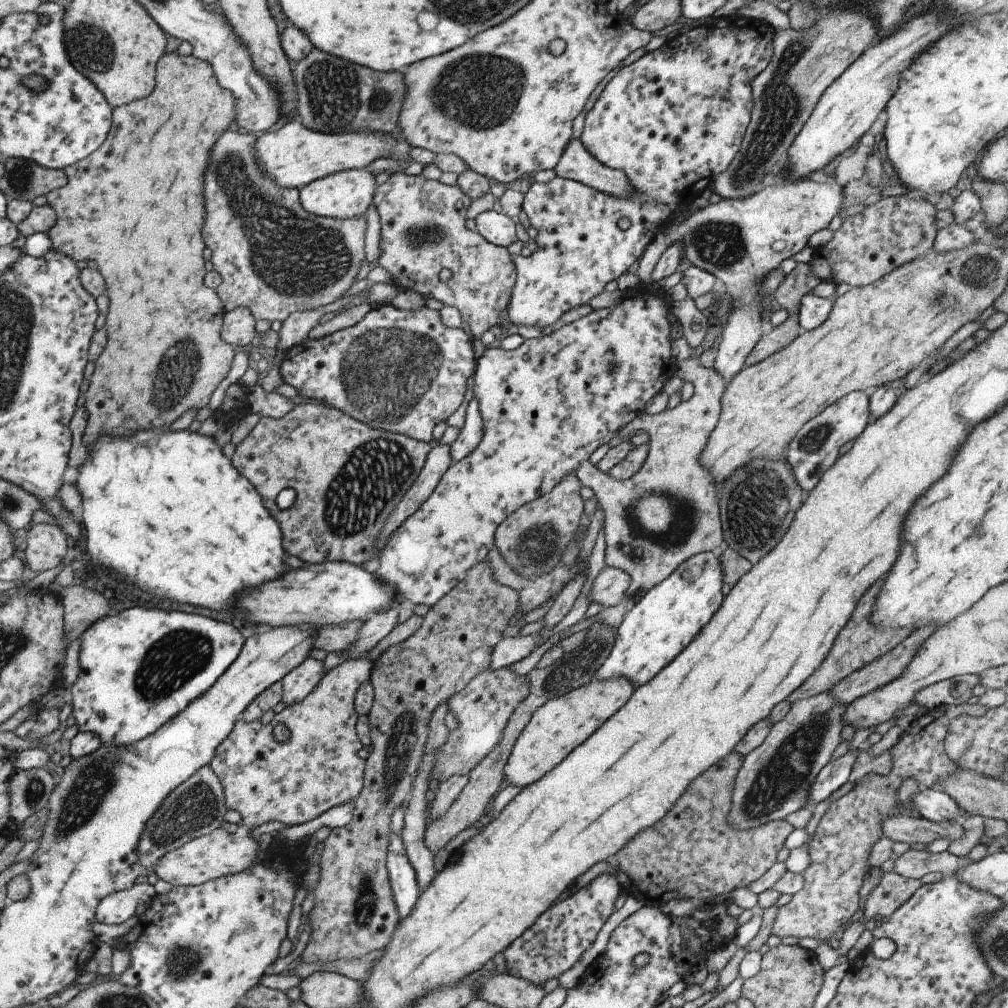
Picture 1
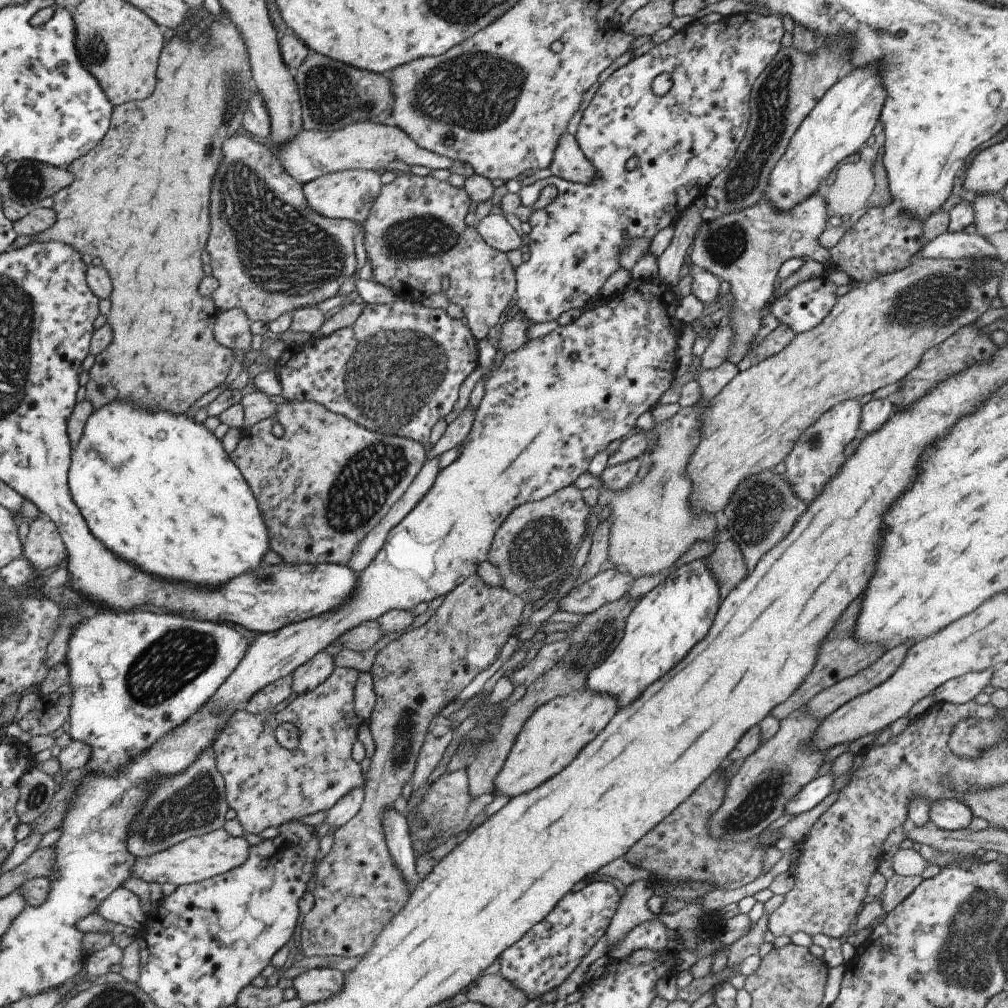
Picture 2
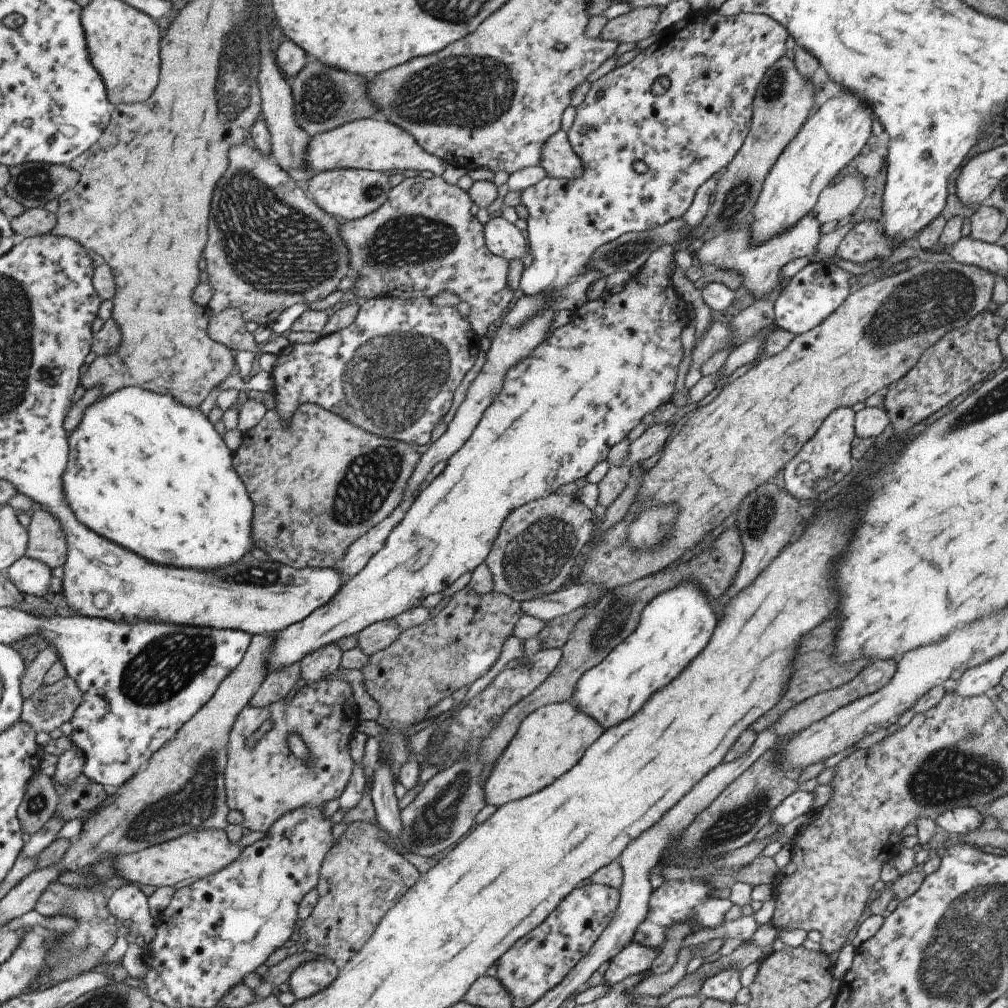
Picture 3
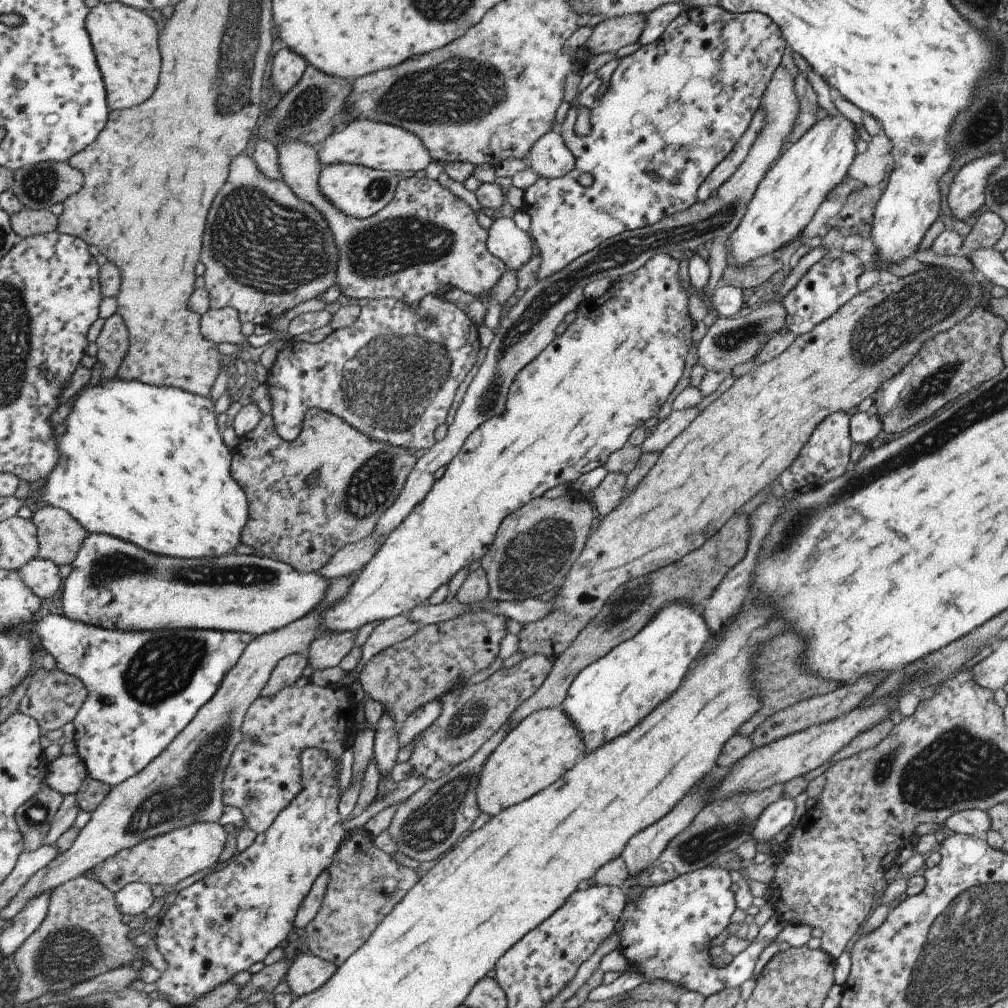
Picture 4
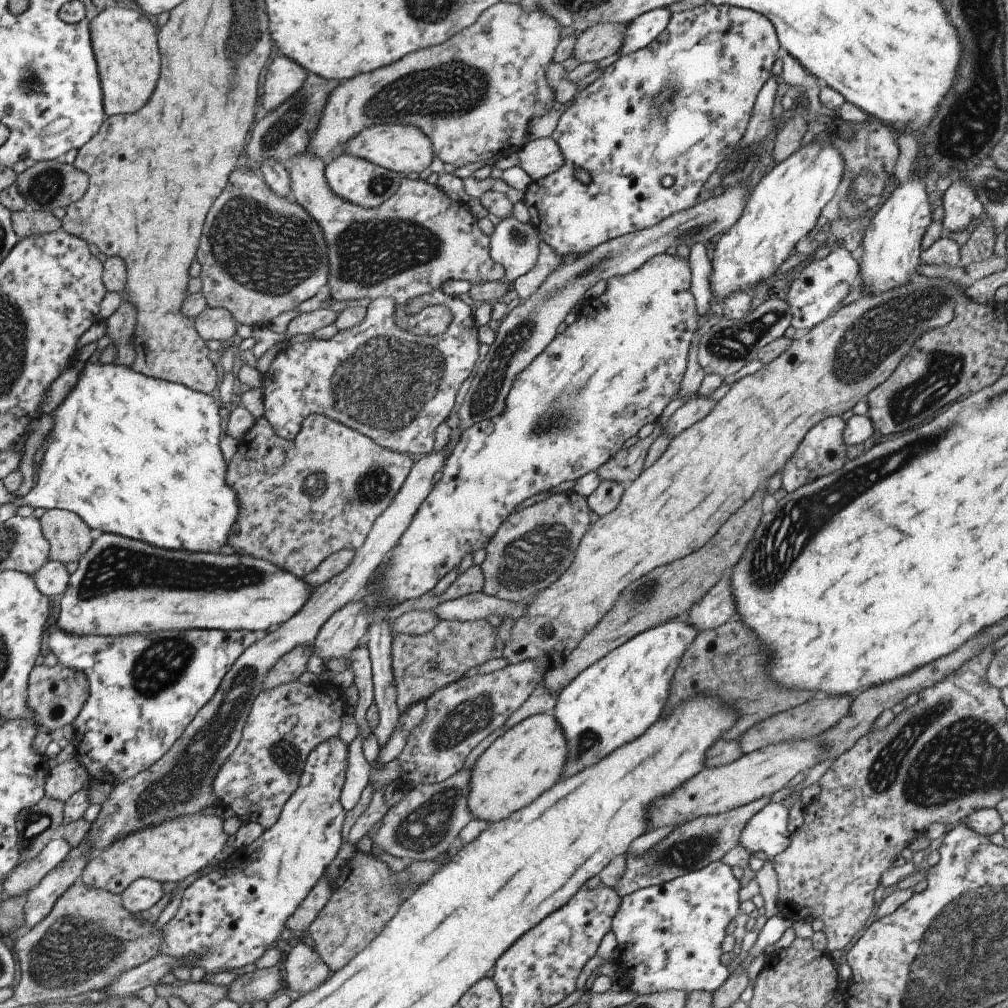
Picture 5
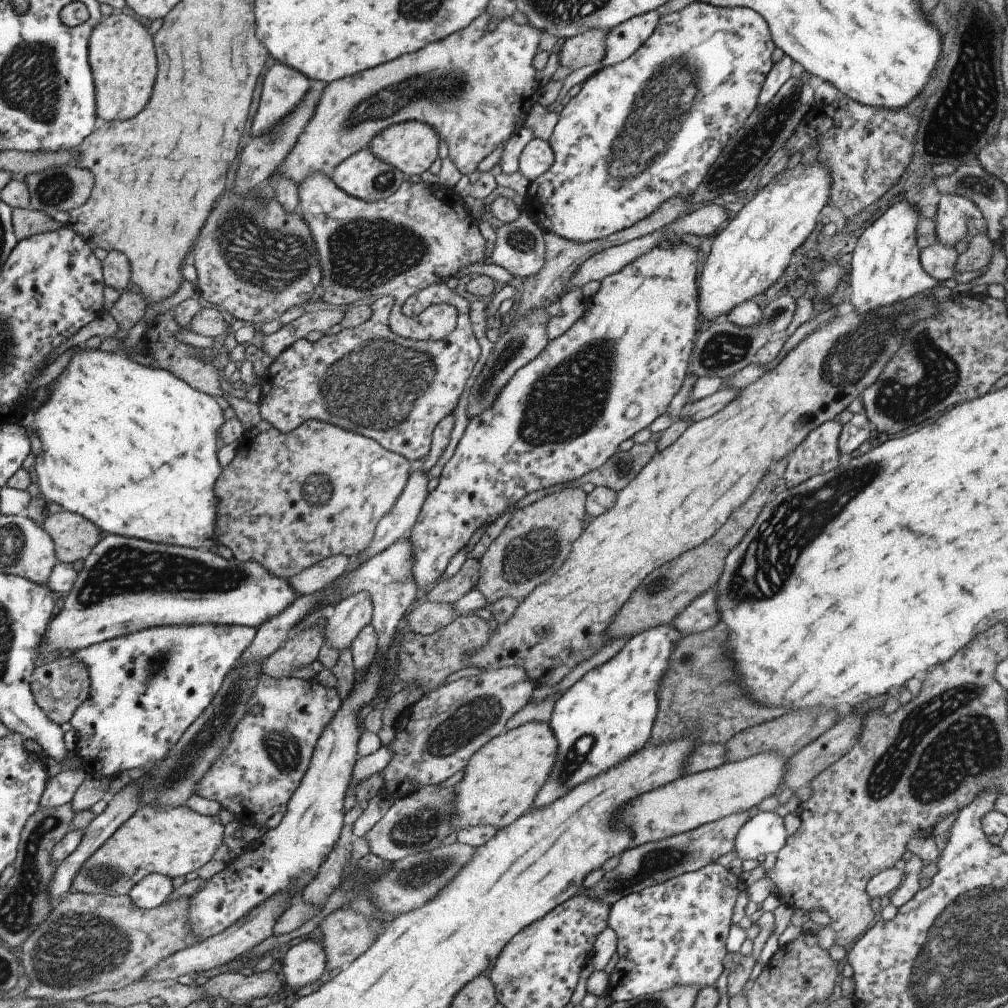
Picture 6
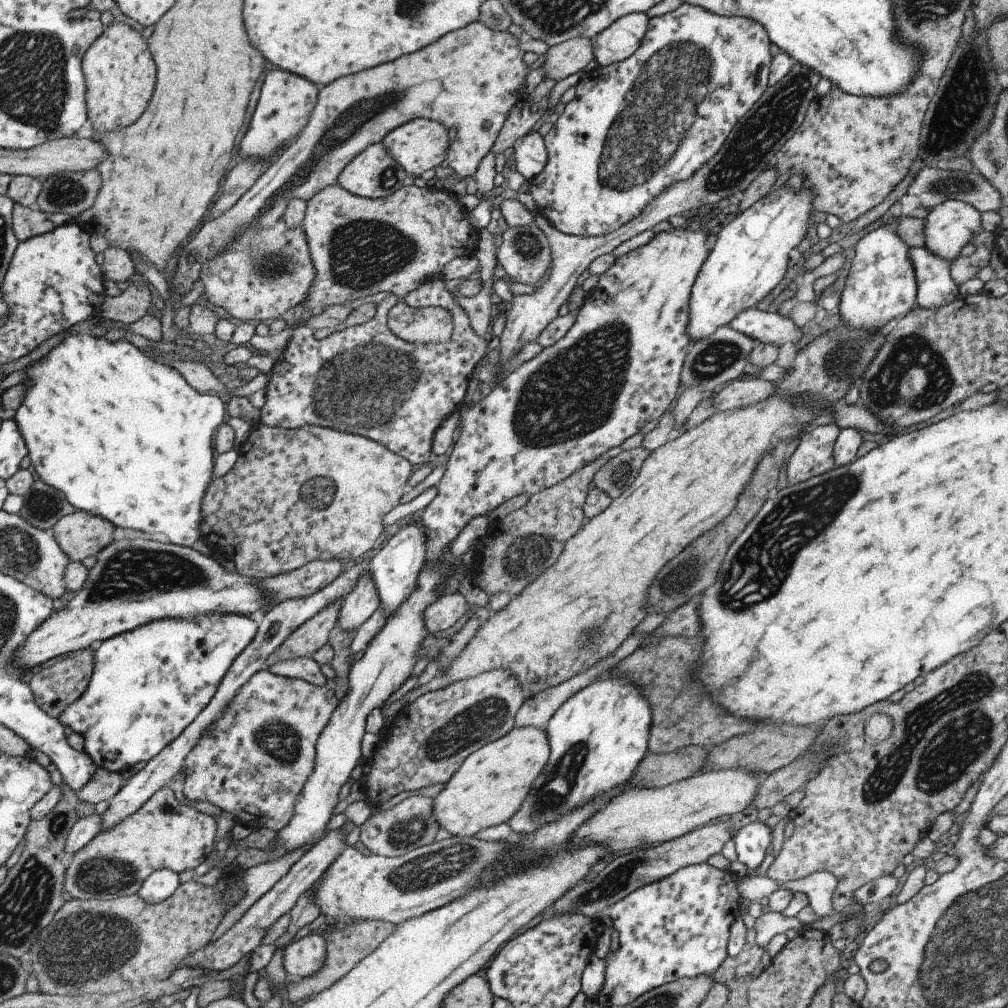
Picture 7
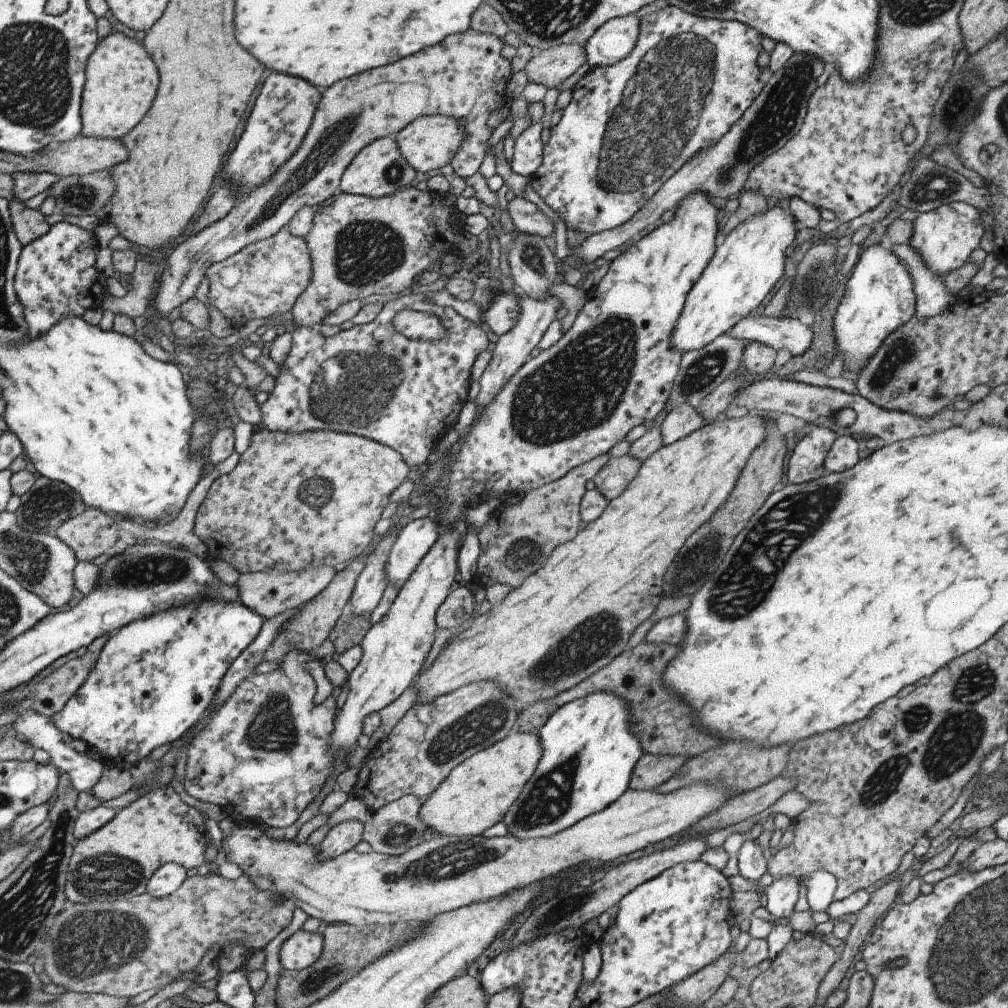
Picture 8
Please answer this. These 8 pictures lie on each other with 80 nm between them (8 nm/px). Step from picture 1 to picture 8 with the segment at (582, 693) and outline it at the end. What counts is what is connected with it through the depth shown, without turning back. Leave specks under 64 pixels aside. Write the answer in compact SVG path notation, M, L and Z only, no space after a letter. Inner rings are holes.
M513 731L496 744L469 756L455 766L429 798L419 806L419 820L427 829L455 837L473 837L501 822L541 758L537 734Z

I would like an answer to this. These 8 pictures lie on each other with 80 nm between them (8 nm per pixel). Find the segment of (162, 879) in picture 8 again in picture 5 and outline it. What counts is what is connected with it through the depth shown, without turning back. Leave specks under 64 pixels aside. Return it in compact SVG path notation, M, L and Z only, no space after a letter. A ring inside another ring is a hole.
M145 877L134 880L119 896L122 905L135 915L151 908L163 894L160 882Z

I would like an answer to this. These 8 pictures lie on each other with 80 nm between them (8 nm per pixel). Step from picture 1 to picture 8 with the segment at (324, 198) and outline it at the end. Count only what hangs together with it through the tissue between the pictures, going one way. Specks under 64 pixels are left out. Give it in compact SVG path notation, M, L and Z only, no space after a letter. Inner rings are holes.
M385 136L385 138L367 144L349 162L349 165L341 174L338 192L368 198L382 198L414 185L415 173L415 170L405 162L405 158L401 158L395 140Z

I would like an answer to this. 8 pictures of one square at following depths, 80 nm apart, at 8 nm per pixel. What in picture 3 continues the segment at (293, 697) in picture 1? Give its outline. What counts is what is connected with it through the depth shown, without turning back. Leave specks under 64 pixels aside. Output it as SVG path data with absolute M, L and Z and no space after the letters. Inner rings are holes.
M329 643L325 646L317 647L313 652L305 654L300 664L300 677L306 683L317 683L327 675L335 672L339 665L339 657L342 652L336 643Z

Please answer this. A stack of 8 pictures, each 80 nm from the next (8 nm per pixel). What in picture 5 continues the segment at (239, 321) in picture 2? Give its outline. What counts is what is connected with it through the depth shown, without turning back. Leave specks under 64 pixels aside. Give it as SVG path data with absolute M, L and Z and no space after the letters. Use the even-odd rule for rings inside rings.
M206 307L193 320L195 332L204 341L215 339L225 345L235 340L235 322L229 312L221 307Z

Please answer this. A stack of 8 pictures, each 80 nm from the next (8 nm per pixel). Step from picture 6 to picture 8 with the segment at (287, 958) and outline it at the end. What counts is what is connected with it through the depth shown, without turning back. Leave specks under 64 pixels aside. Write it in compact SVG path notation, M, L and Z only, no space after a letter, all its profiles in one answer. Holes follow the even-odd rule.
M320 930L318 932L303 932L291 934L279 948L279 963L282 969L295 973L317 962L323 949Z

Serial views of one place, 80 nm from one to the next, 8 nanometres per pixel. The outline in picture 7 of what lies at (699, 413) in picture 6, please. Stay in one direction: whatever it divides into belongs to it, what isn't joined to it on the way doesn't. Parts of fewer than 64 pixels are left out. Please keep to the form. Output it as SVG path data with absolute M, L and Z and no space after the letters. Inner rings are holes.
M742 375L721 386L716 392L714 407L716 412L751 406L764 401L774 392L771 381L755 376Z

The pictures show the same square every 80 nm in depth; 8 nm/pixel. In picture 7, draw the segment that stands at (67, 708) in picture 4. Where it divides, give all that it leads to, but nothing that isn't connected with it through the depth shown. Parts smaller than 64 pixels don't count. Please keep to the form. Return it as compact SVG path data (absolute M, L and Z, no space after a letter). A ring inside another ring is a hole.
M87 647L81 650L79 655L73 654L71 658L63 658L51 667L39 670L37 674L31 676L28 683L29 690L33 700L45 714L57 718L68 704L75 702L81 696L92 673L93 650L94 647Z

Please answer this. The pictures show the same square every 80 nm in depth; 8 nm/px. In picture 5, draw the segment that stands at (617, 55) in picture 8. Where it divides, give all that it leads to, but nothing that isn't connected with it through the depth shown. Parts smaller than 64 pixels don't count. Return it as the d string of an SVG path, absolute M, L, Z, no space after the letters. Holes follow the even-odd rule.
M667 7L653 9L627 22L628 25L624 28L621 44L615 53L626 55L649 44L651 39L655 38L660 30L663 30L670 14Z

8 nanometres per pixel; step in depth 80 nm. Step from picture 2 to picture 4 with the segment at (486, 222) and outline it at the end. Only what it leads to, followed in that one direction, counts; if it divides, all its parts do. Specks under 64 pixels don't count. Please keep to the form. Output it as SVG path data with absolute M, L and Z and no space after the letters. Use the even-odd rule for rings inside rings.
M495 219L486 230L486 249L505 265L505 270L517 272L535 254L534 240L527 231L521 231L513 219Z

